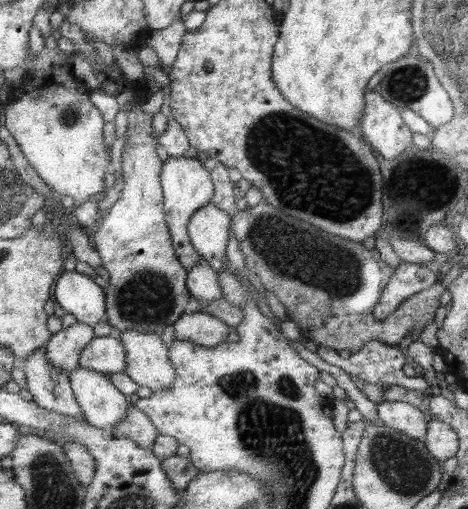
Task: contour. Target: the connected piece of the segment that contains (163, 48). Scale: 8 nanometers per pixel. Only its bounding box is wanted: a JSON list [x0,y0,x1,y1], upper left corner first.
[143,17,186,67]

